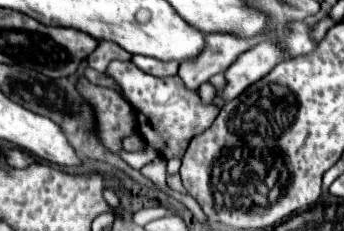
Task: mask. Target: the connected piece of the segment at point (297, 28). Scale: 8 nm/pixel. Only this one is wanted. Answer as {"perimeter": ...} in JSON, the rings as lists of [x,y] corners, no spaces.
{"perimeter":[[[304,21],[290,23],[288,29],[290,29],[290,37],[284,39],[284,45],[288,49],[288,57],[306,55],[316,49],[316,43],[310,39],[310,27]]]}

